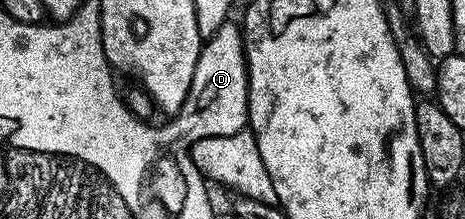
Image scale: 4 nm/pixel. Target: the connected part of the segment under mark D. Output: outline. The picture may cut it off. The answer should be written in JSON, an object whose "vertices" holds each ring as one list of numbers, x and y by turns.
{"vertices":[[227,20,222,23,216,34,210,36,202,46,200,58,197,59,196,71,193,74,192,84,189,92,181,104,181,110,173,113,173,116,166,124,153,126,151,123,144,123,144,134,152,143,154,148,160,151,167,151,169,155,186,152,192,145,204,138,228,137,229,134,236,134,243,131,249,123,249,63,246,40,243,29]]}

